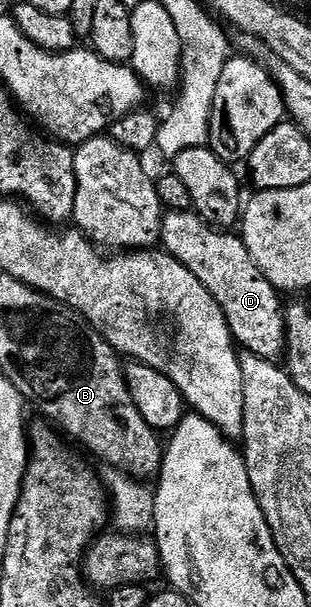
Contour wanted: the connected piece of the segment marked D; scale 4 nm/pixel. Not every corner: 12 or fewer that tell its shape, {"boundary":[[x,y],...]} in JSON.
{"boundary":[[163,214],[163,252],[218,299],[241,350],[285,356],[281,294],[243,236]]}

